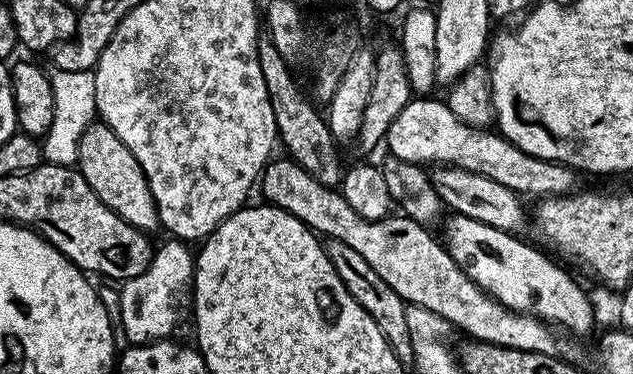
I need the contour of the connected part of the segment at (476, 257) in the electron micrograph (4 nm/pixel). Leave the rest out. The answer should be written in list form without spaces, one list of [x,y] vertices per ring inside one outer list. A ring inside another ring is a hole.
[[[457,214],[445,221],[444,243],[456,266],[489,292],[493,300],[498,300],[508,310],[534,316],[551,325],[563,324],[575,337],[586,336],[594,324],[594,308],[586,297],[586,292],[557,264],[557,259],[549,260],[541,247],[533,248],[525,244],[515,233],[505,232],[496,226],[476,222],[467,216]],[[578,335],[578,336],[577,336]]]

